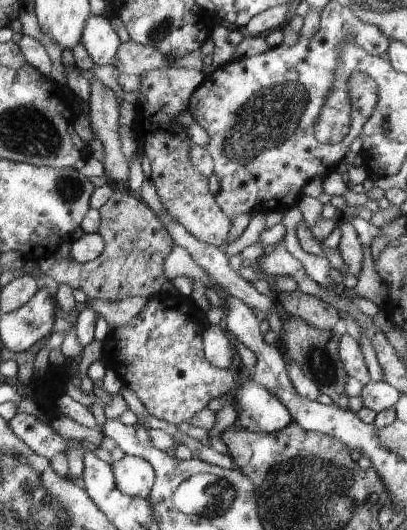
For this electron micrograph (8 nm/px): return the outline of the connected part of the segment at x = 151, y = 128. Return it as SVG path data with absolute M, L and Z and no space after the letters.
M171 67L150 70L143 73L140 77L142 85L137 91L139 99L134 104L135 111L138 114L135 115L135 122L132 128L139 145L142 145L143 151L147 153L147 157L151 161L152 173L149 179L155 184L157 194L169 217L175 217L175 221L183 225L185 230L197 240L221 247L226 243L225 240L232 227L232 223L227 218L227 215L216 205L214 196L209 191L208 179L201 176L199 171L190 163L188 154L192 142L188 136L188 127L183 127L175 120L175 116L178 113L188 109L191 95L203 83L206 75L201 70L193 68Z

